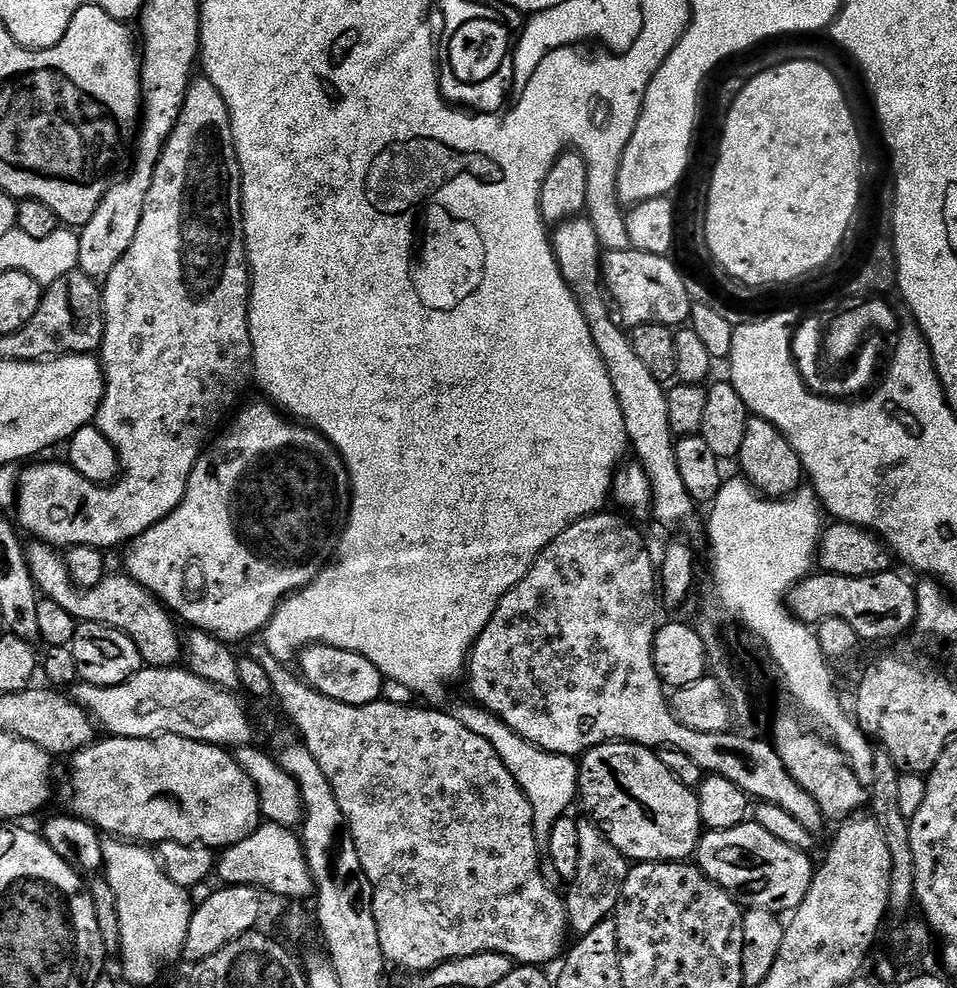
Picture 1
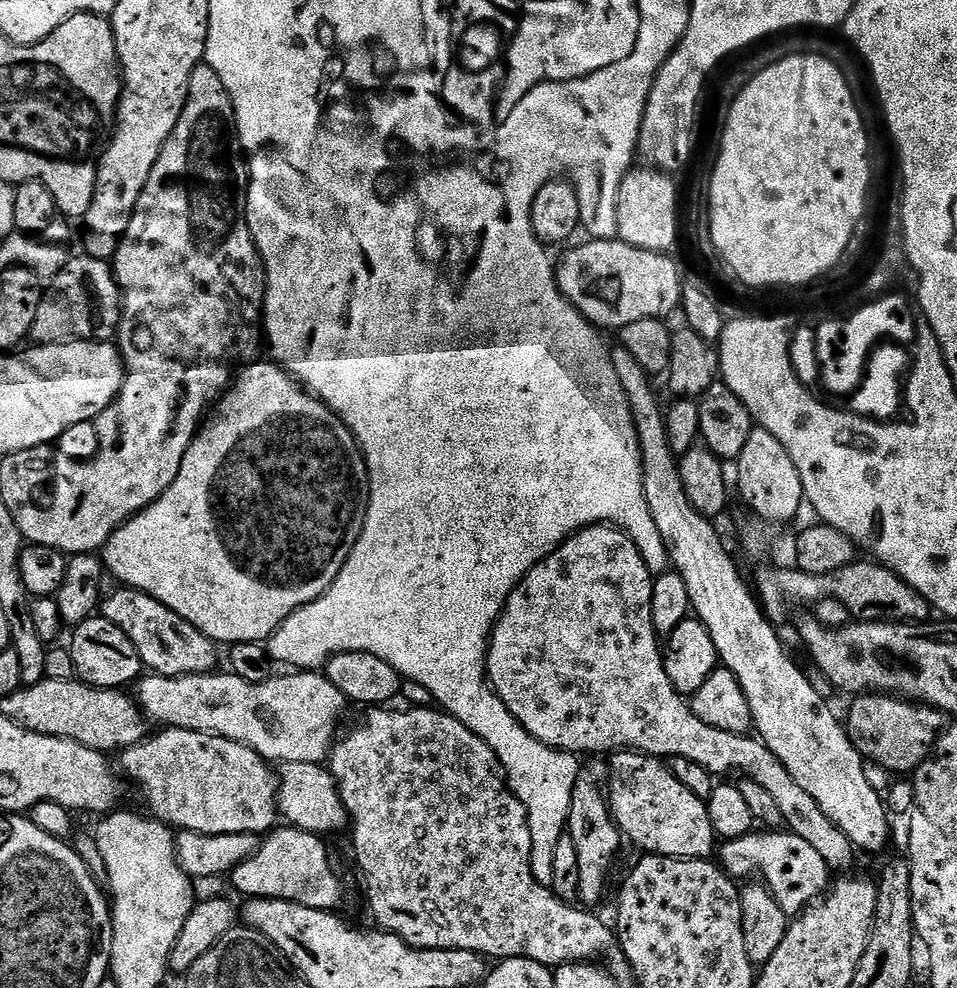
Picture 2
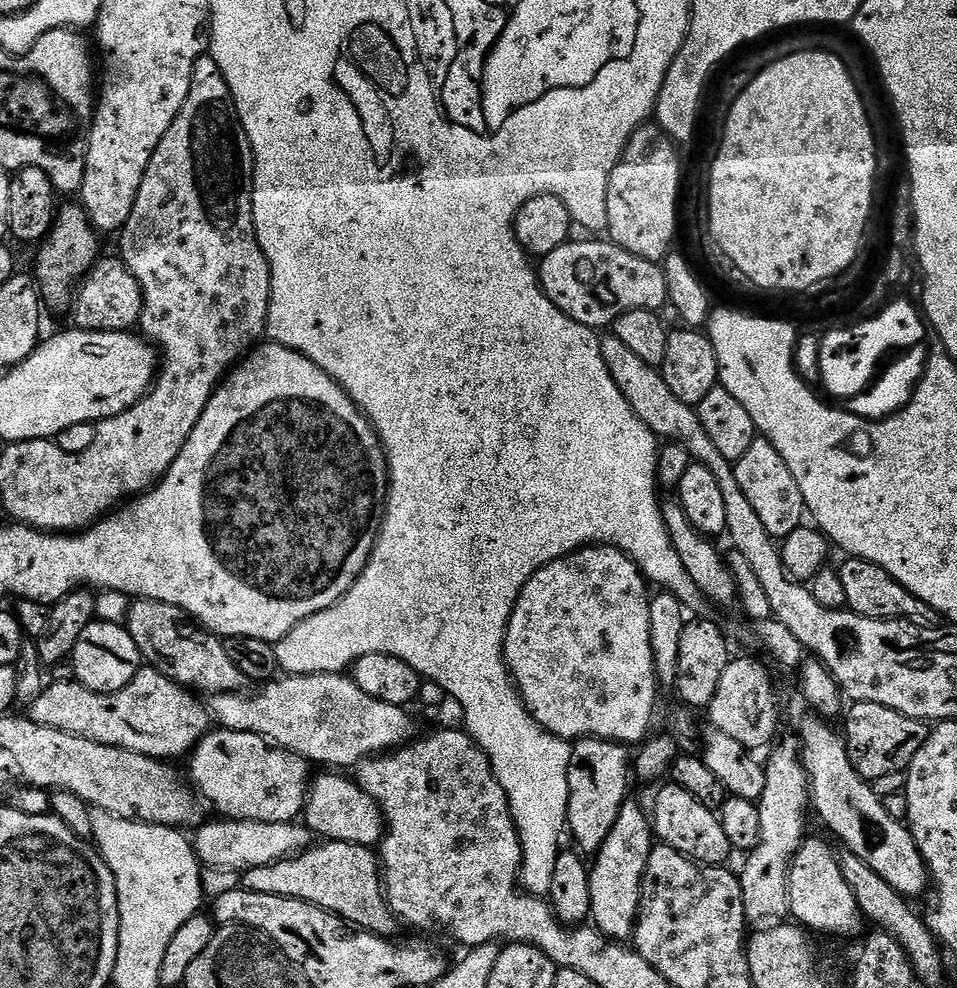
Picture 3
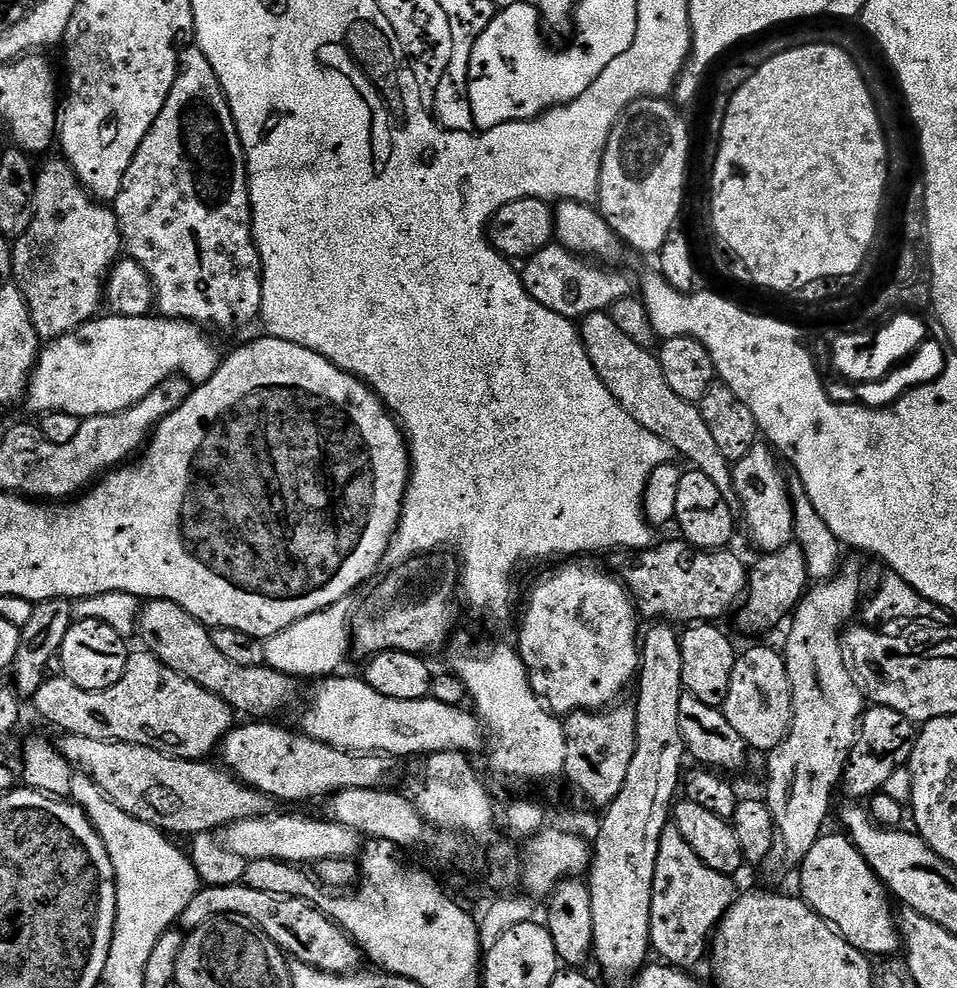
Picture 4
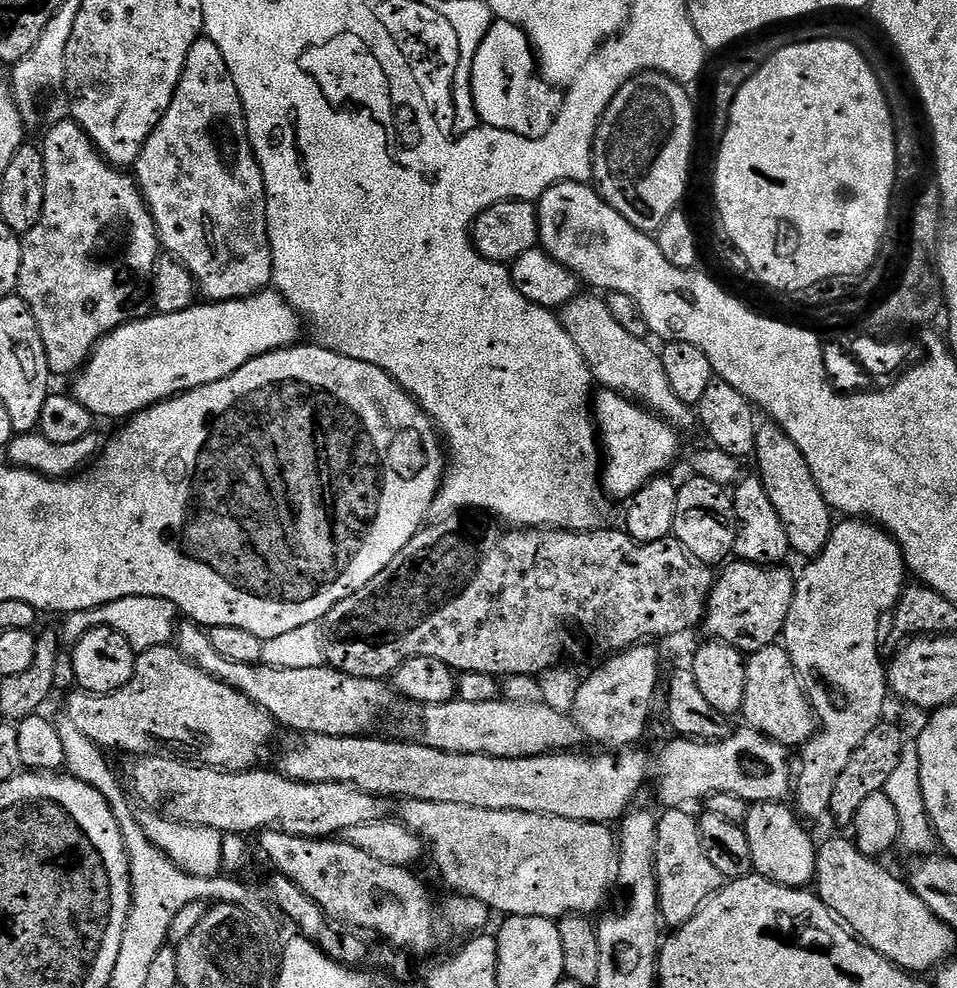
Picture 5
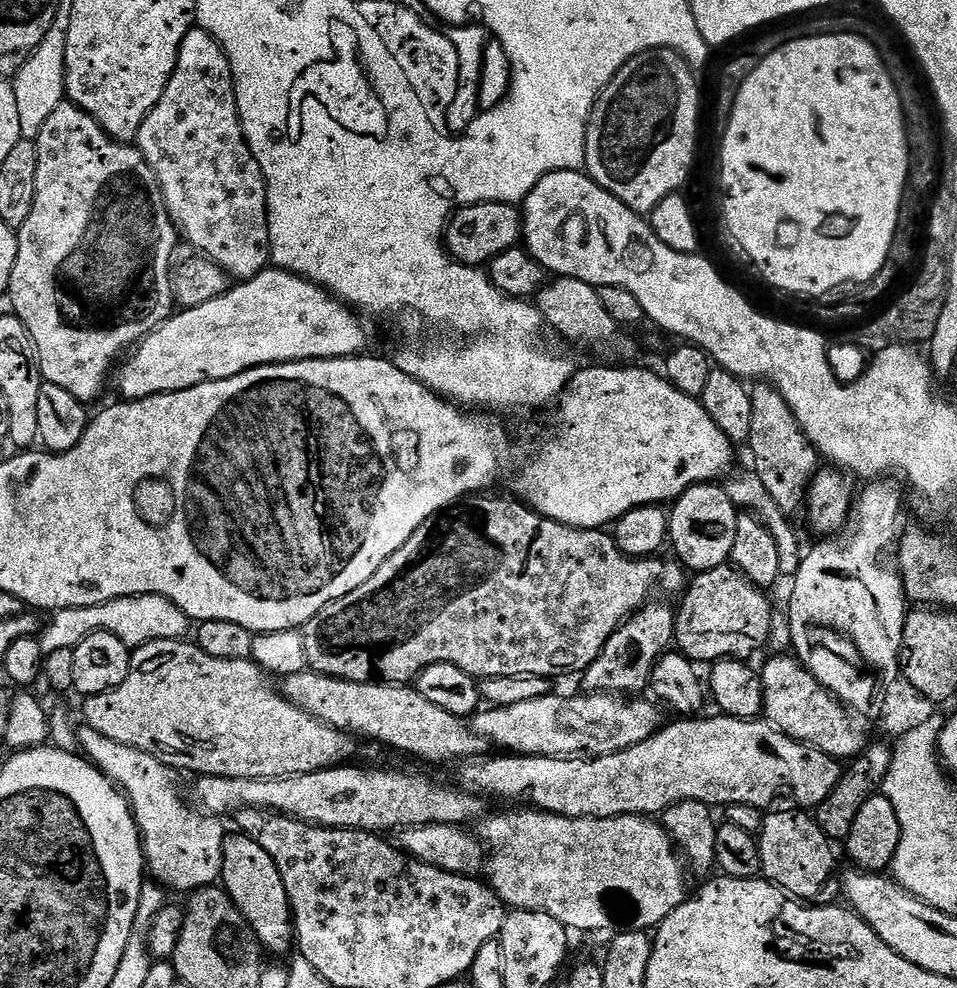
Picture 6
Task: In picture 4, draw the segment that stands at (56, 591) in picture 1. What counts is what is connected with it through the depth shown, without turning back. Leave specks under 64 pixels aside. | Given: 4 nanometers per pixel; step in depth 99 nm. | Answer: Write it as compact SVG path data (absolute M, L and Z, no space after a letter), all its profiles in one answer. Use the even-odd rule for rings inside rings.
M149 600L140 620L144 630L147 651L158 657L170 670L190 678L198 686L221 696L237 713L245 712L248 718L276 718L283 708L296 700L297 677L287 676L267 666L238 666L225 658L214 646L214 638L207 624L194 618L180 604L169 600Z

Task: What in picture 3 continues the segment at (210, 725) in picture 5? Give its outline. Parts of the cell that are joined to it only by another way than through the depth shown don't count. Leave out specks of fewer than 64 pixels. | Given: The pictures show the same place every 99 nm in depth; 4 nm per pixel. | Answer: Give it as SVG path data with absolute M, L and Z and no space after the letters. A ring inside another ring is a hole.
M142 666L138 674L134 674L132 681L117 692L95 692L72 680L49 683L30 706L30 719L35 724L62 730L78 738L86 738L95 744L114 746L168 762L173 759L171 756L187 757L199 740L210 731L209 709L205 705L203 708L195 698L197 699L185 685L175 684L170 677L163 676L156 668Z

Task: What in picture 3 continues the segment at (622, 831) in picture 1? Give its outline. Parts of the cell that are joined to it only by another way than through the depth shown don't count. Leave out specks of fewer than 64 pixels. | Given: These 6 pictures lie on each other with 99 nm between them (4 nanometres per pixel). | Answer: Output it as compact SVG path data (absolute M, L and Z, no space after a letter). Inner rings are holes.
M668 782L656 796L650 807L650 819L655 839L662 844L669 844L684 856L689 856L697 864L705 866L724 866L729 863L728 855L734 849L730 838L726 838L726 830L722 830L719 815L713 809L702 806L694 794L686 794L678 785Z

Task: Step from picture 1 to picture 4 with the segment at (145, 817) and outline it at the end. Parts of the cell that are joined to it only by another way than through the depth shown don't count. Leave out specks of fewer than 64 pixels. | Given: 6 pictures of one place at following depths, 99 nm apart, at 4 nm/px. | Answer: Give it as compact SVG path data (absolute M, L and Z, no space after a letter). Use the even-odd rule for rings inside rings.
M244 722L244 724L235 727L231 734L223 741L222 753L224 752L223 763L226 765L227 771L240 777L240 780L244 784L250 785L256 792L261 792L263 796L271 798L273 801L279 802L279 800L285 800L288 804L300 804L303 800L316 800L319 796L325 796L325 798L331 797L333 794L341 792L342 790L366 790L367 788L379 788L385 783L384 779L388 776L388 771L391 770L392 764L394 764L393 757L385 756L383 754L377 754L375 752L343 752L338 750L334 746L329 744L323 744L318 742L314 738L304 735L303 731L296 730L291 732L288 728L279 728L276 722Z

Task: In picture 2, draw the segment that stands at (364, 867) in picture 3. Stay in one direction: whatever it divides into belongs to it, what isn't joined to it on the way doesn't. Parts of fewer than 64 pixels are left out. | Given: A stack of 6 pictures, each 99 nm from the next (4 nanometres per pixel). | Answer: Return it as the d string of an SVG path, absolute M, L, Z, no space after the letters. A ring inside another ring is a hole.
M291 826L277 827L259 841L253 856L230 873L231 887L233 884L244 898L285 900L323 912L339 909L344 900L344 884L324 843L314 832Z

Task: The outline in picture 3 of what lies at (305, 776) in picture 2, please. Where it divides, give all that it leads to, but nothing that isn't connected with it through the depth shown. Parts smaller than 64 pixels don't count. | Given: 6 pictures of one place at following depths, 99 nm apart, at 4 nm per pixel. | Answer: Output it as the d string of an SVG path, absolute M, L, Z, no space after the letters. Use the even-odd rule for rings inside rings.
M328 774L311 781L308 790L308 802L304 805L302 813L303 823L309 832L325 841L337 840L350 842L358 846L375 849L384 839L386 825L380 807L362 790L355 779L344 774ZM320 835L320 836L319 836Z

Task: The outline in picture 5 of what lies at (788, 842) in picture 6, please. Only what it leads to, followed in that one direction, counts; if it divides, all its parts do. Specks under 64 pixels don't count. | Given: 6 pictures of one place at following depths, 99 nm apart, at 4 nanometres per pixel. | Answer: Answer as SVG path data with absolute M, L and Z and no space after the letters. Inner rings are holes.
M761 800L749 807L748 817L742 827L746 838L750 838L752 871L787 888L807 889L816 879L818 844L812 841L811 834L804 829L805 821L786 805L779 800Z

